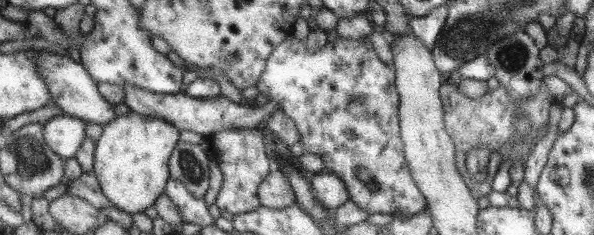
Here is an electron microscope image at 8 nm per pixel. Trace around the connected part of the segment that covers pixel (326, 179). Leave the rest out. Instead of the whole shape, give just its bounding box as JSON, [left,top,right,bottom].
[310,172,350,209]

